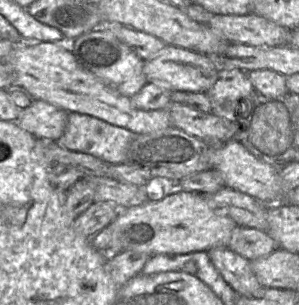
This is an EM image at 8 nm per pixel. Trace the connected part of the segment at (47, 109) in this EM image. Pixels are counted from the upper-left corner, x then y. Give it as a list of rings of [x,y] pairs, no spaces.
[[[34,100],[17,119],[19,126],[36,138],[57,141],[64,132],[68,112],[42,100]]]

